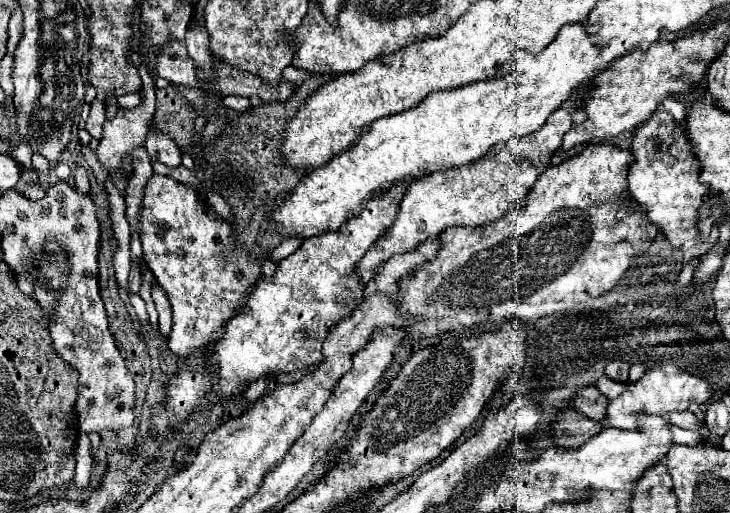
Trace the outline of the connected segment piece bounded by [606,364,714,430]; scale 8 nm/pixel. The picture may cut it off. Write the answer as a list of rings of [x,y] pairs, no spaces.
[[[672,364],[662,366],[662,368],[654,368],[648,370],[638,382],[634,384],[626,384],[626,390],[610,400],[608,404],[608,418],[606,422],[614,428],[622,428],[622,430],[636,430],[638,422],[636,422],[636,414],[658,414],[658,416],[666,416],[670,412],[684,412],[690,410],[694,406],[702,406],[706,404],[710,398],[714,396],[714,386],[698,376],[692,376]]]

